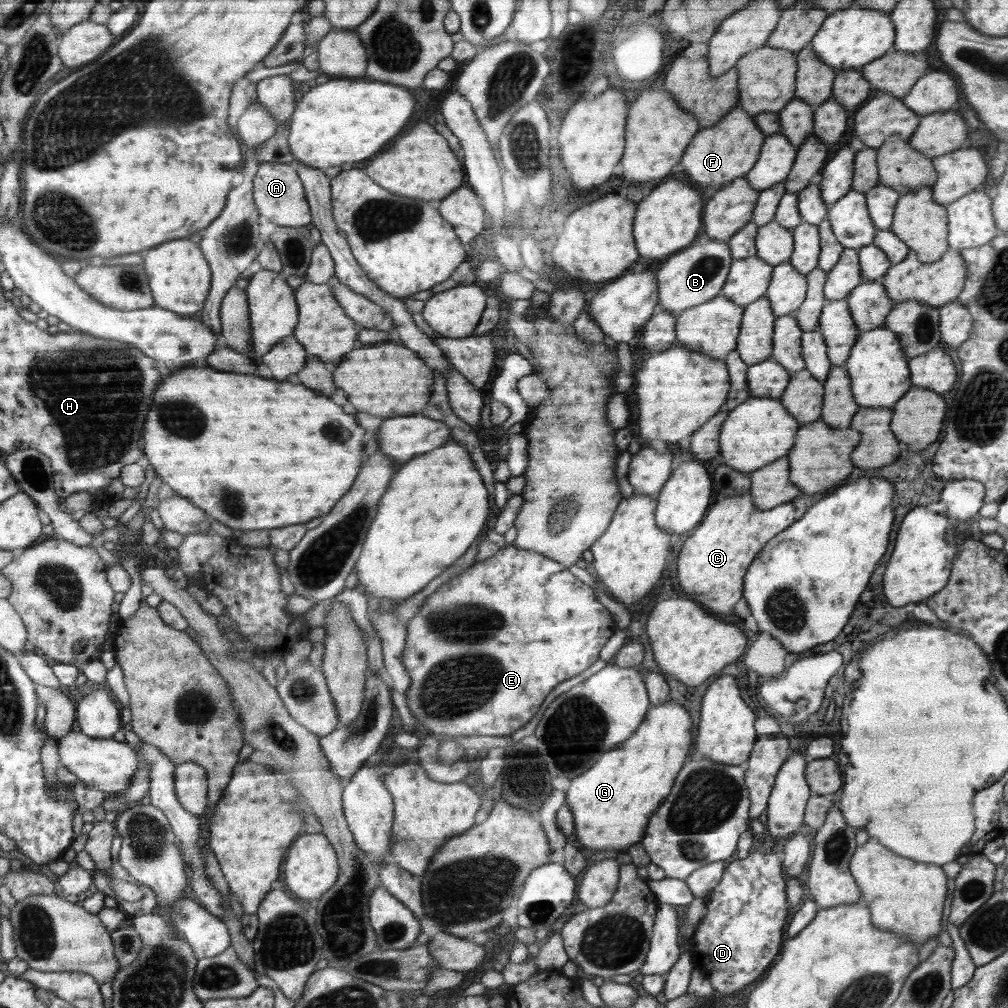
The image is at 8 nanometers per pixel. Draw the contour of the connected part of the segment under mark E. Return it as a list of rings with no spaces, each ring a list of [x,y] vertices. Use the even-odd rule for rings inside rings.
[[[511,544],[490,556],[488,560],[480,561],[470,566],[464,574],[458,578],[452,578],[446,582],[446,586],[438,588],[436,594],[432,594],[428,600],[424,600],[414,618],[408,623],[408,638],[402,651],[402,664],[410,675],[410,688],[406,690],[406,702],[412,712],[412,716],[419,724],[432,730],[437,737],[450,738],[458,736],[508,736],[528,724],[536,711],[542,705],[542,700],[554,690],[560,682],[572,678],[584,672],[598,660],[598,652],[606,644],[606,640],[614,634],[614,622],[608,610],[596,600],[594,590],[586,584],[582,584],[578,578],[572,576],[570,570],[566,570],[558,561],[543,556],[542,553],[534,552]]]

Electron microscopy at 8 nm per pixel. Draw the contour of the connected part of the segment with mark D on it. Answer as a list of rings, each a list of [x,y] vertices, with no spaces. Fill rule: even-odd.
[[[774,849],[770,854],[759,850],[746,858],[728,861],[705,905],[707,913],[693,932],[687,953],[694,968],[706,973],[713,989],[720,996],[730,996],[758,980],[780,952],[788,900],[778,854]]]

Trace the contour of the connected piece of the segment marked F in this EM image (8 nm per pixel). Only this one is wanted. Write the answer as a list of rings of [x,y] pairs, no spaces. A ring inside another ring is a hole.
[[[736,106],[721,122],[697,132],[697,136],[690,141],[689,151],[682,159],[684,172],[688,174],[690,182],[702,189],[702,194],[712,195],[733,180],[749,174],[761,156],[765,138],[754,118],[746,113],[746,110]]]

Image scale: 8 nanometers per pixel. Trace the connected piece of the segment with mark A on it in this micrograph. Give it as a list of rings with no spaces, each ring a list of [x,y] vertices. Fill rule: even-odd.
[[[263,162],[253,180],[253,199],[259,216],[263,216],[278,227],[306,226],[310,224],[310,207],[304,196],[305,185],[297,169],[284,163]]]

